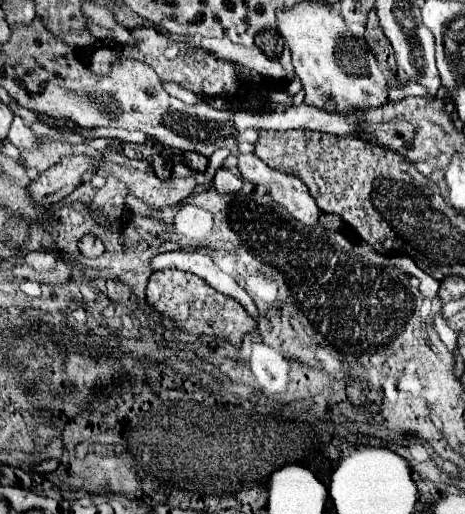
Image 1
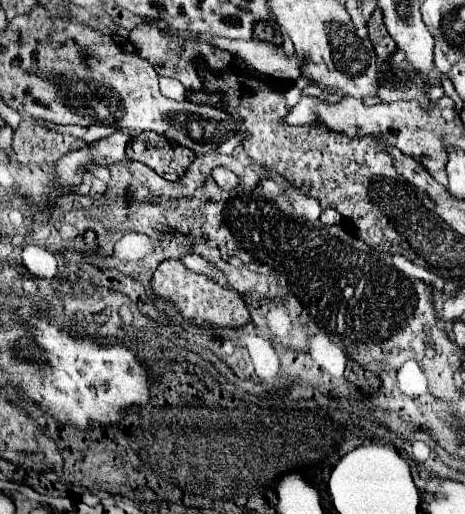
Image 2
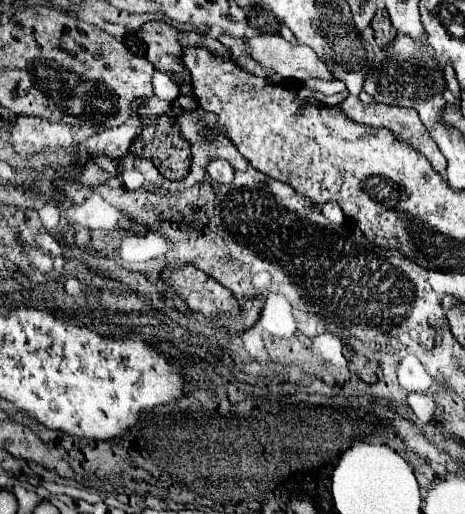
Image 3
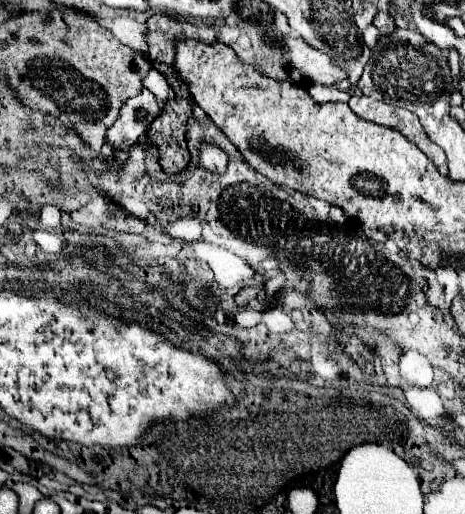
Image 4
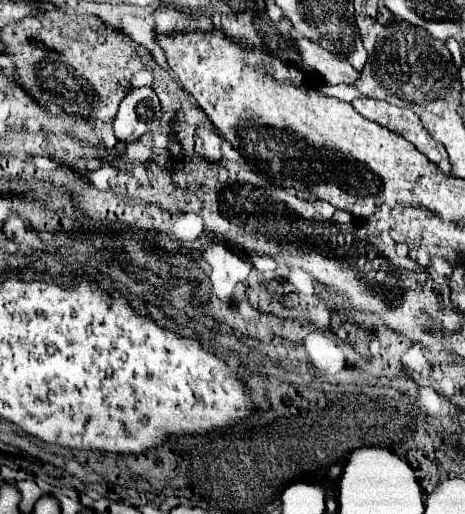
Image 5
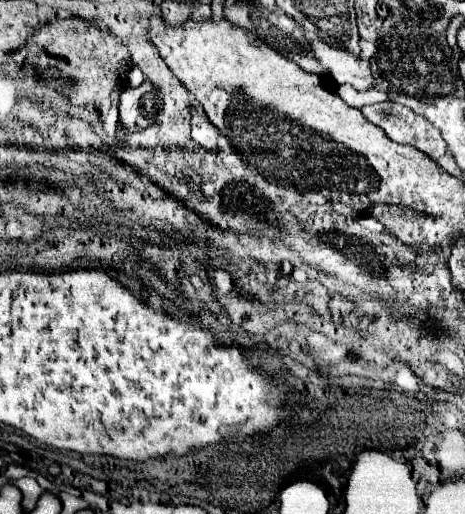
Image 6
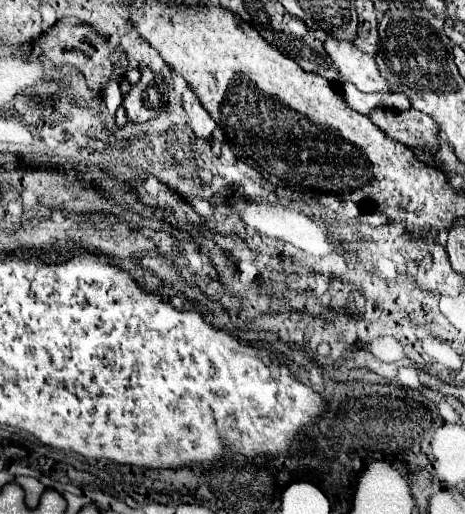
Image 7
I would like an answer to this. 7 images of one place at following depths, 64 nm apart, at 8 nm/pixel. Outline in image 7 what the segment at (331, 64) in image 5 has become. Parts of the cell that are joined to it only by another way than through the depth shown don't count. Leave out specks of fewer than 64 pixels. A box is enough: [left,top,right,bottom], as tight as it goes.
[324,40,388,92]

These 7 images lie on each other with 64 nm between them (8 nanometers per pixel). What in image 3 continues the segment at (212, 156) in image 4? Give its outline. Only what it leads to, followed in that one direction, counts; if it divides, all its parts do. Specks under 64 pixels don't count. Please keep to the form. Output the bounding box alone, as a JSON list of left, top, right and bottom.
[206,158,234,184]

